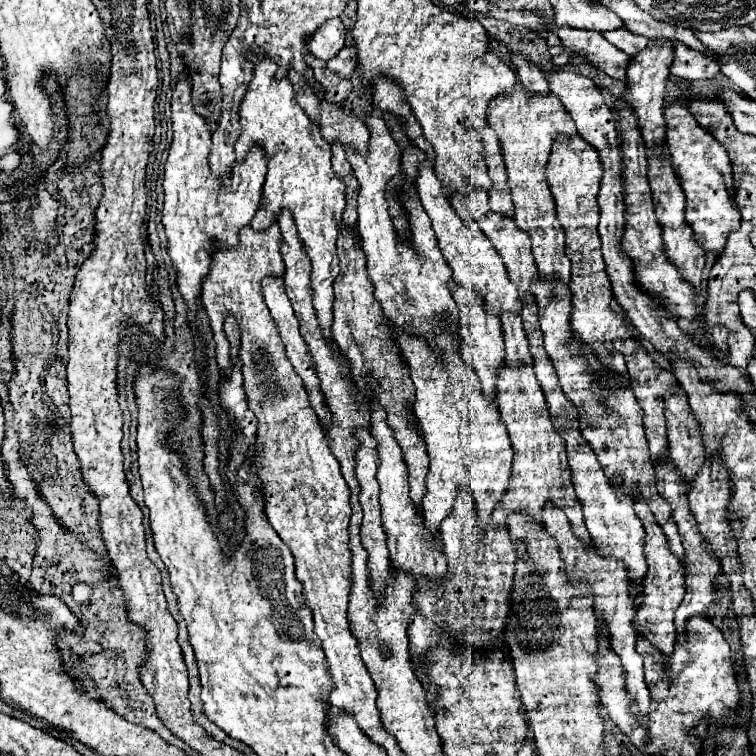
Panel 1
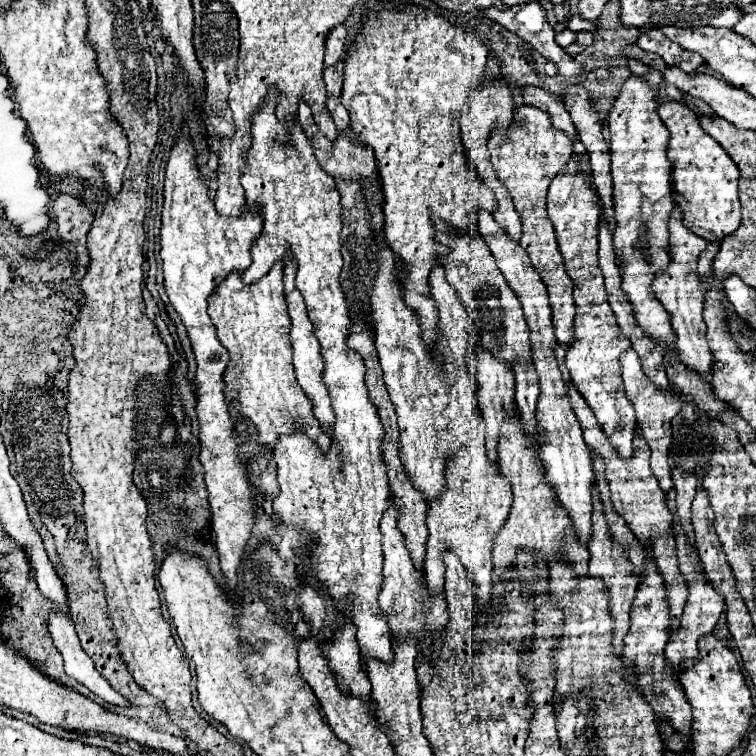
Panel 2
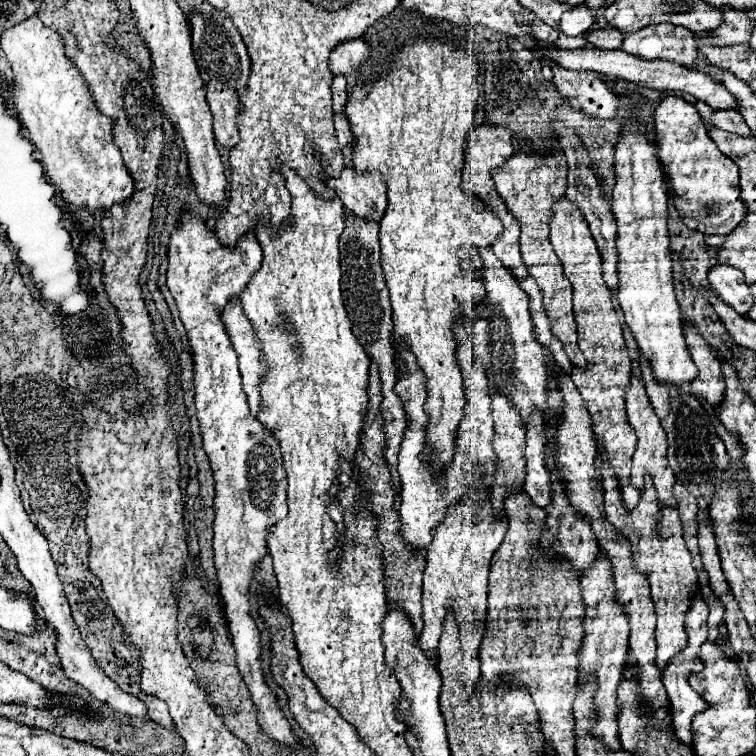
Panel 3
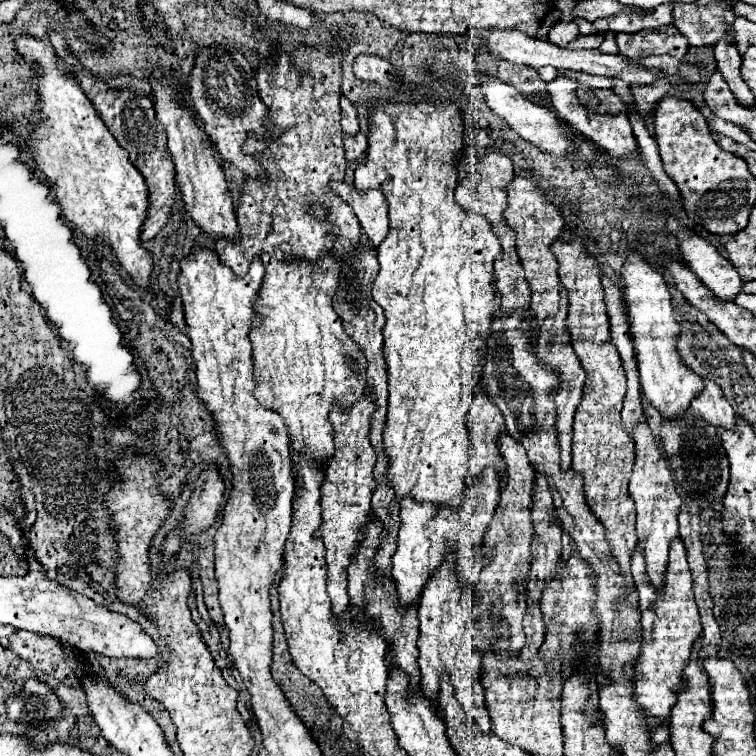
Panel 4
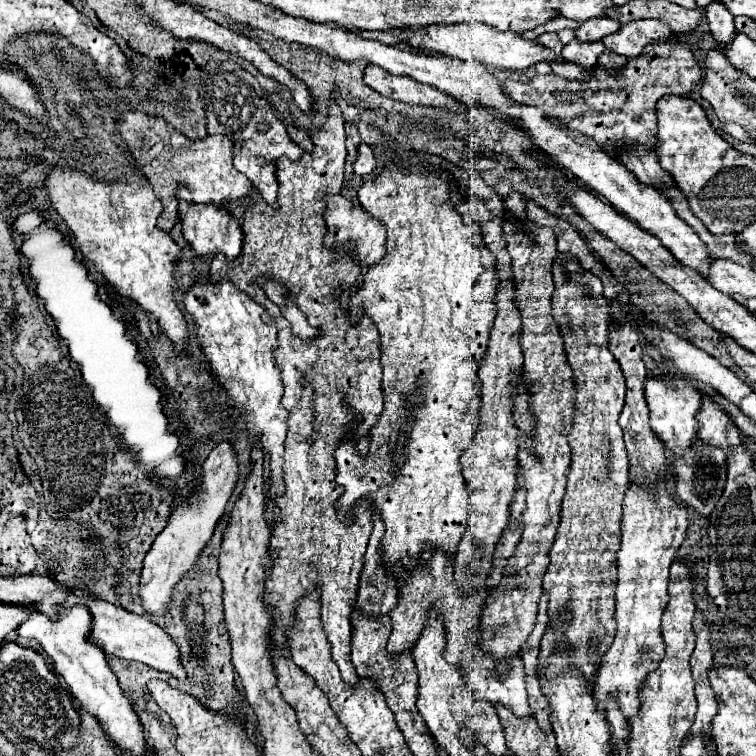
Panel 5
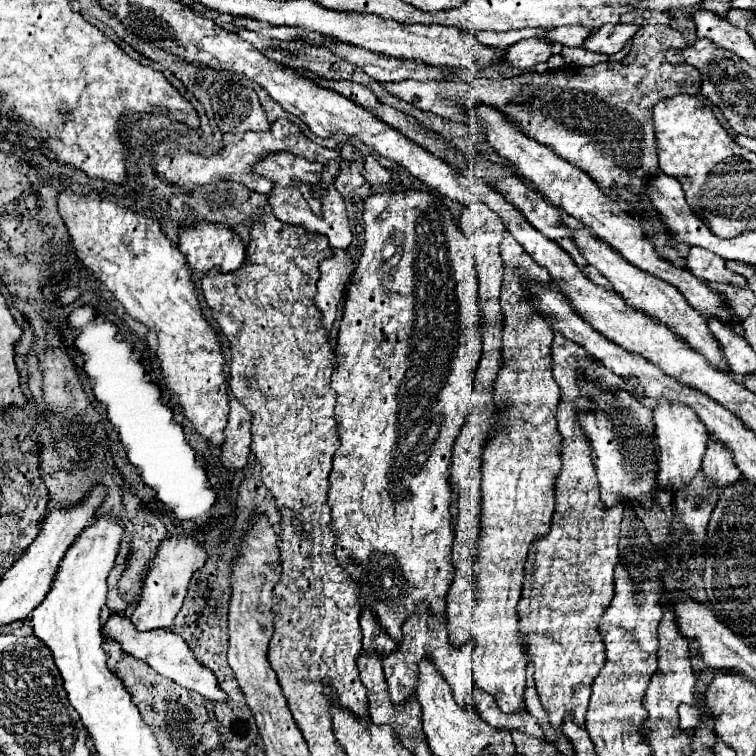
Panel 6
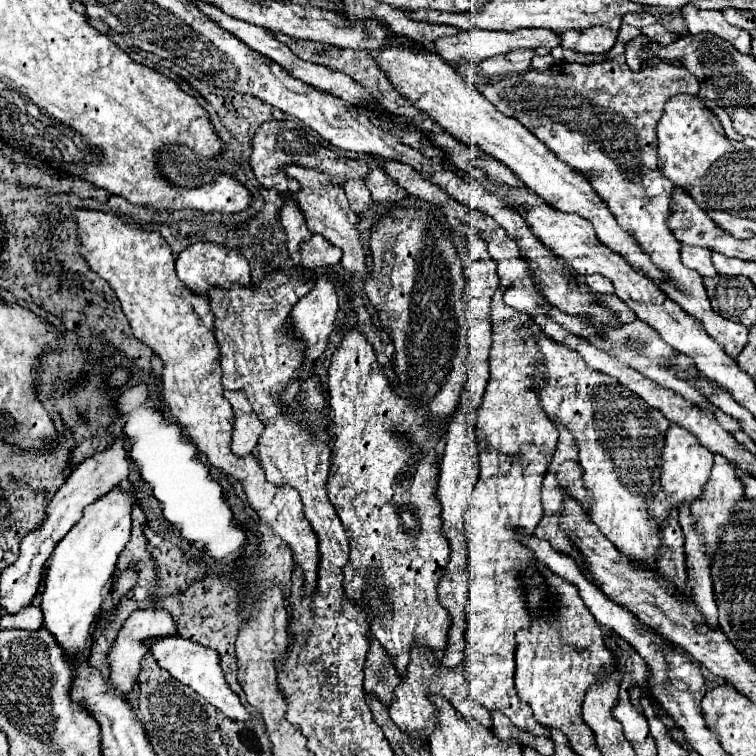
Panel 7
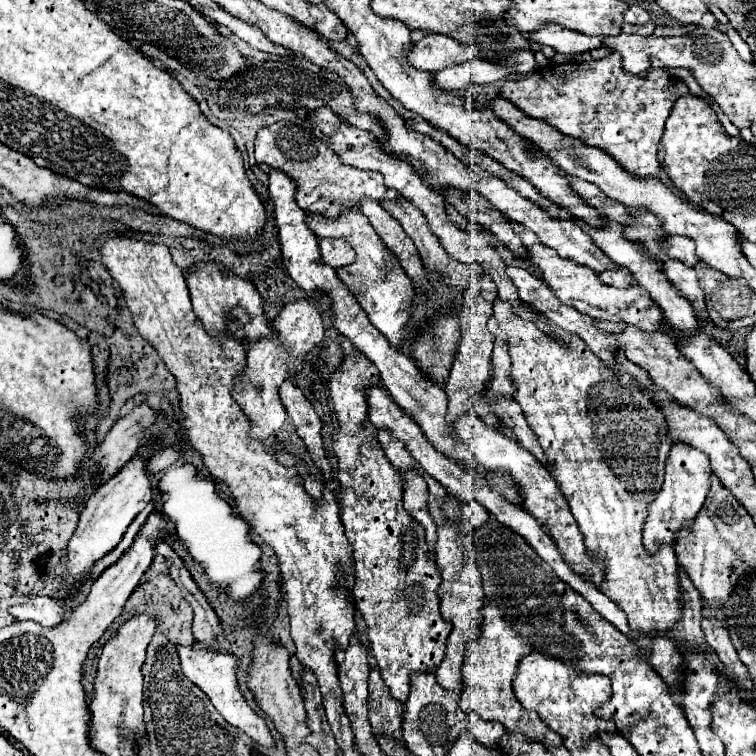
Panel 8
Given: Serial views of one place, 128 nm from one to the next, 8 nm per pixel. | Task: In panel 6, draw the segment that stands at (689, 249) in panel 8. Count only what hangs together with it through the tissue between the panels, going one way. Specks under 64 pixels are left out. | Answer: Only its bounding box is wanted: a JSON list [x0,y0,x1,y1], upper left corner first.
[686,248,748,286]

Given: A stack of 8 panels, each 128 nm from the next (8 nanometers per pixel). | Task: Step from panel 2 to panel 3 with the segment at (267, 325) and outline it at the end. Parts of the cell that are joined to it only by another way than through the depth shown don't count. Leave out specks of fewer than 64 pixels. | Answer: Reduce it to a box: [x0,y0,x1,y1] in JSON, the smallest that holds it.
[222,296,264,418]

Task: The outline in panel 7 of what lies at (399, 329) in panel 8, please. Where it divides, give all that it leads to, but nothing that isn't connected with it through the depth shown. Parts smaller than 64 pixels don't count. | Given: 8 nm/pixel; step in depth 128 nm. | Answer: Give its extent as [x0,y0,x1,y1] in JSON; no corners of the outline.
[282,166,366,274]

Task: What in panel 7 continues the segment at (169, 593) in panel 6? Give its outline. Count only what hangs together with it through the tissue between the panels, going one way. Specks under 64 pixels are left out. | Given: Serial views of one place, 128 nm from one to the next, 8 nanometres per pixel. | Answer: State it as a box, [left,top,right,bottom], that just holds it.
[108,608,176,696]

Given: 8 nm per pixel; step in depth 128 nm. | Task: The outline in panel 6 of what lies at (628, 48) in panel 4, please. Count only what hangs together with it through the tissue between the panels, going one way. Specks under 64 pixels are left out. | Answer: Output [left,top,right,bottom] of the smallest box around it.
[584,24,640,56]

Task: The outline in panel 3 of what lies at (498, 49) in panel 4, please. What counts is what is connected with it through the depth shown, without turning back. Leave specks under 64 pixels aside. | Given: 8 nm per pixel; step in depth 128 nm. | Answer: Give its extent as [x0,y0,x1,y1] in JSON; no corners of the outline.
[540,48,740,110]

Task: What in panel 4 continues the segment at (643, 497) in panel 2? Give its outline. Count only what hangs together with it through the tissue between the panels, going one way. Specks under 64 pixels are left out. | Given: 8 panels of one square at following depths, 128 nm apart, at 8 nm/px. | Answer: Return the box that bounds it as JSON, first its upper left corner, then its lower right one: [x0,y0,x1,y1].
[630,538,702,744]

